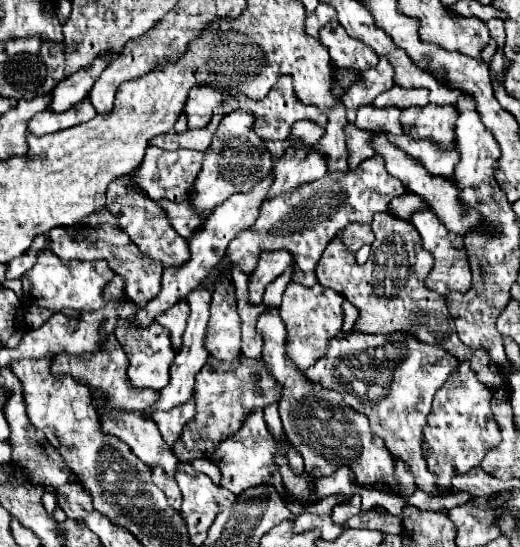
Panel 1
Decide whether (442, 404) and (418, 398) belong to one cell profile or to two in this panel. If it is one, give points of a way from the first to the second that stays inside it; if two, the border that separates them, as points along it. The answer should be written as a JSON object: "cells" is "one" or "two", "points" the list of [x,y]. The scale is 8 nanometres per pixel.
{"cells":"two","points":[[423,428],[427,425],[428,415],[431,413],[432,401],[437,390],[440,390],[441,386],[449,378]]}

